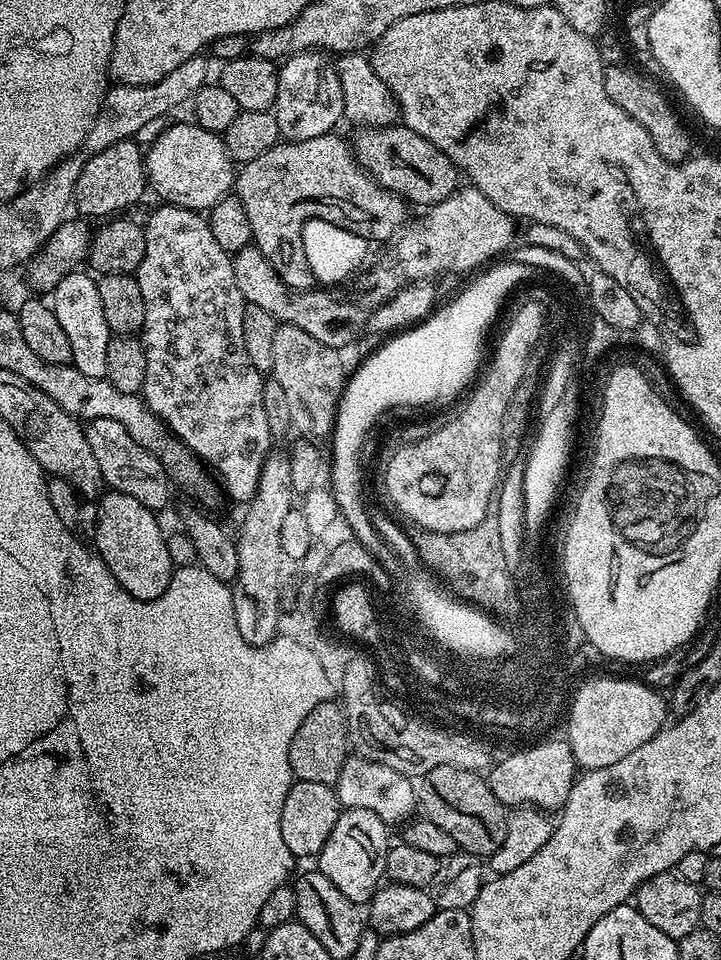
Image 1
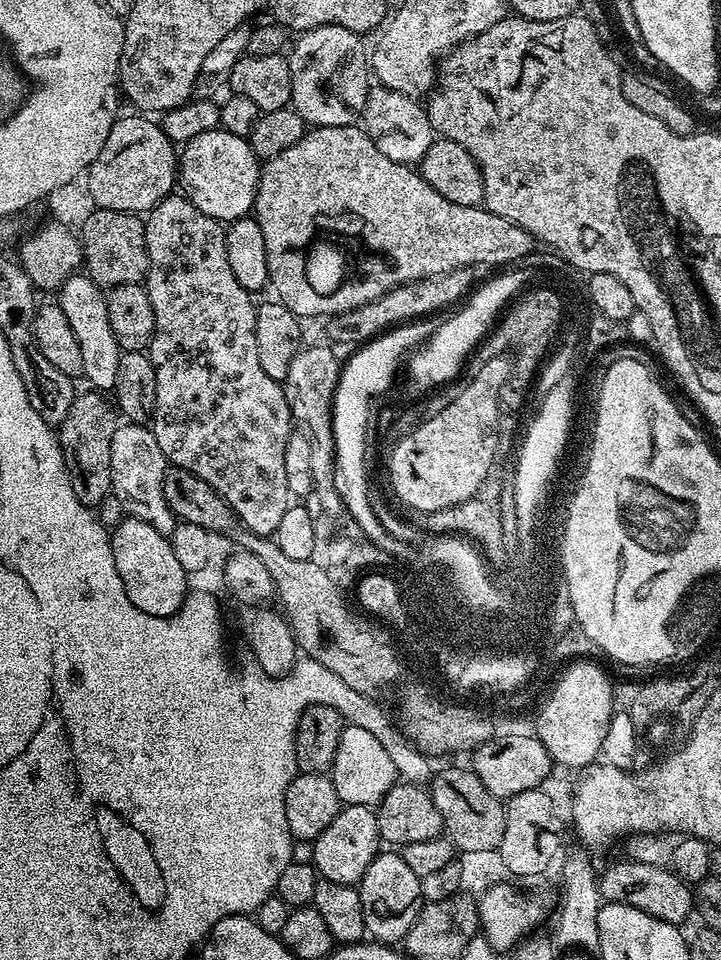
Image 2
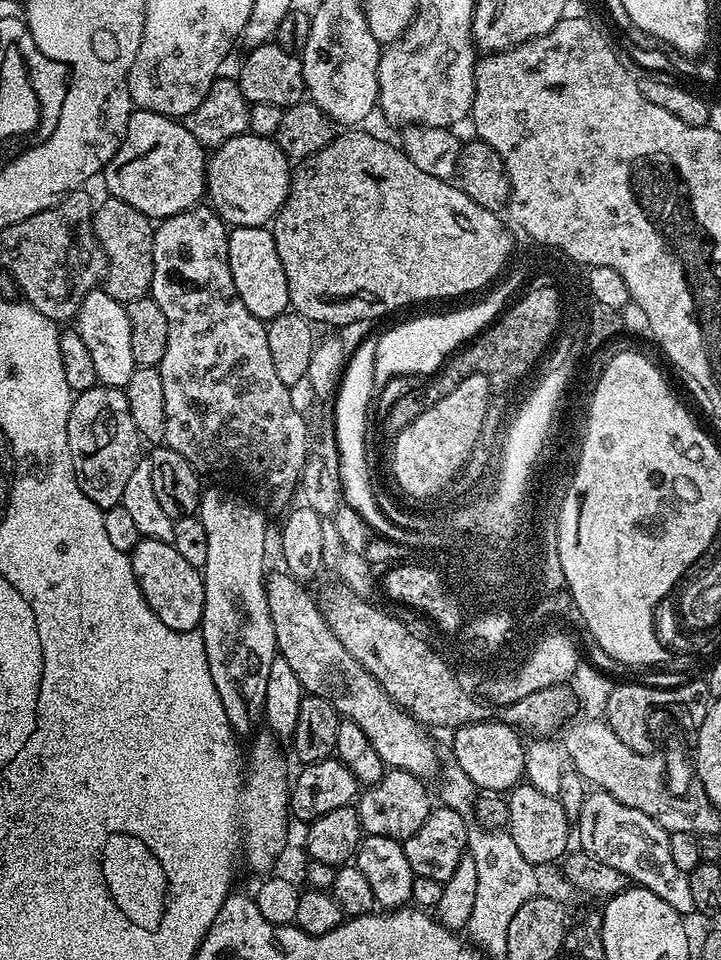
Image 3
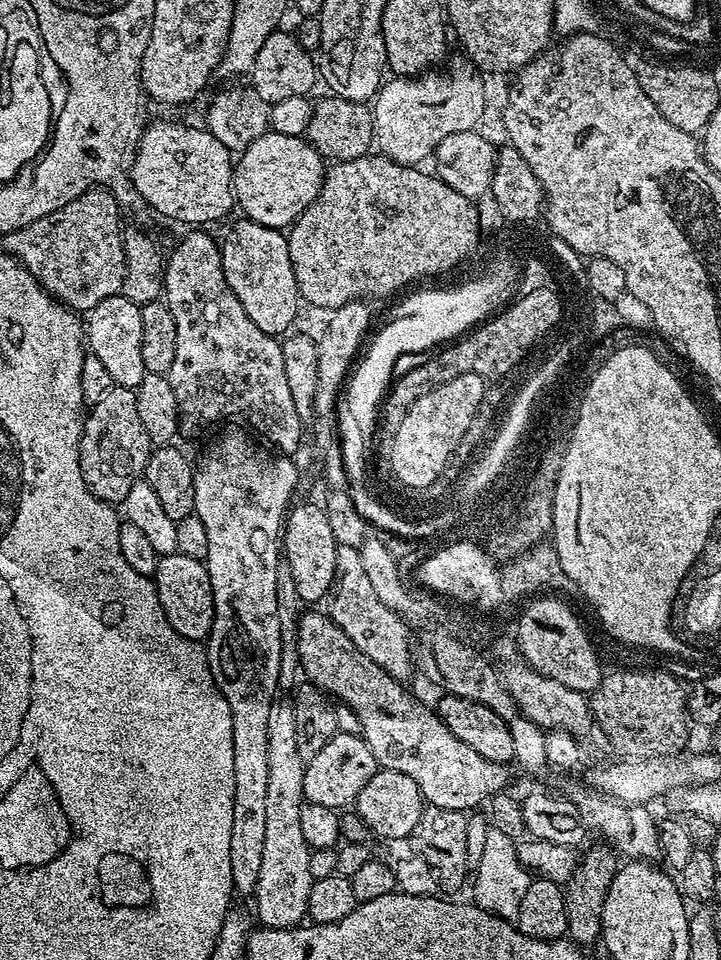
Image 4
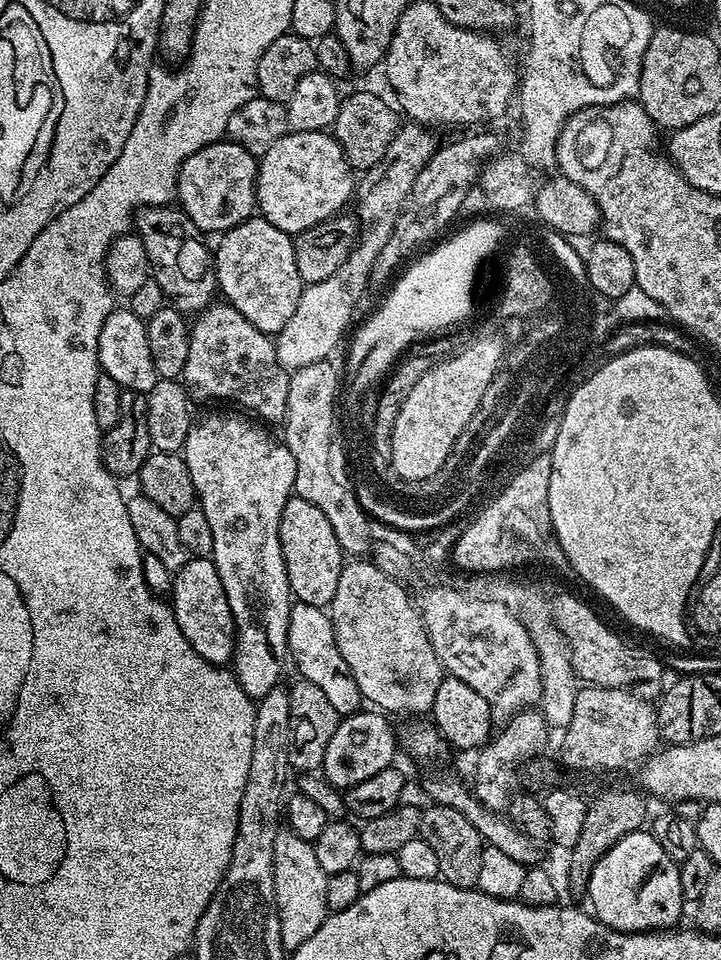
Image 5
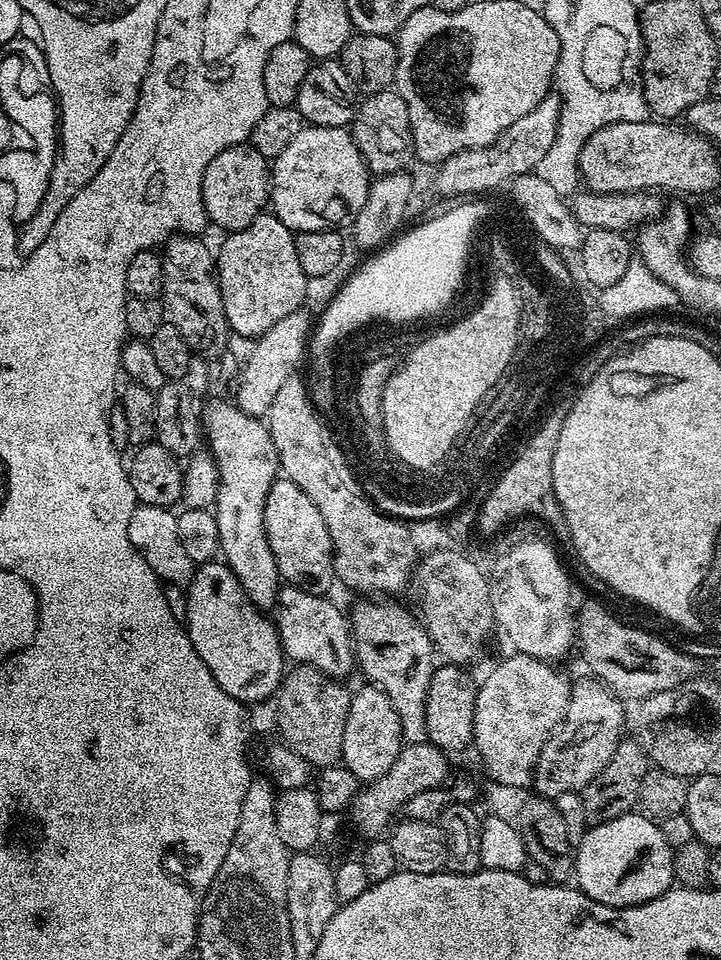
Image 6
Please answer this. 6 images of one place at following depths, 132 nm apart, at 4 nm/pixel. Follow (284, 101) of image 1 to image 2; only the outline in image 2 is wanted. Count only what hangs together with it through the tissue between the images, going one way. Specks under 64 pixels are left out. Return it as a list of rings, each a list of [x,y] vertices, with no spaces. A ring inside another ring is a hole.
[[[337,24],[312,28],[299,33],[295,39],[296,45],[291,45],[288,56],[292,75],[291,107],[308,126],[355,125],[370,91],[370,60],[360,41],[363,39],[346,26]]]

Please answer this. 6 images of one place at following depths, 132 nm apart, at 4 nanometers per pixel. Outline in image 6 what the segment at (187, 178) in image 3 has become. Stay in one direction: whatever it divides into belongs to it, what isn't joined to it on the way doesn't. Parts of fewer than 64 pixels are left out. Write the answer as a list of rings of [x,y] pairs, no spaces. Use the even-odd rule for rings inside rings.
[[[251,143],[235,144],[222,150],[206,166],[206,174],[202,178],[202,202],[213,225],[224,228],[228,232],[237,232],[254,218],[258,218],[265,211],[270,200],[270,161],[258,154]]]

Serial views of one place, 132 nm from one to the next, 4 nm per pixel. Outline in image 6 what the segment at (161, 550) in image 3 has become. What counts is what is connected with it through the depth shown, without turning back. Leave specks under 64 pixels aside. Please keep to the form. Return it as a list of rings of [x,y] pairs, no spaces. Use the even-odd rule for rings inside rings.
[[[223,562],[199,565],[192,575],[192,581],[186,585],[186,593],[188,637],[194,650],[198,650],[198,658],[202,658],[210,674],[214,674],[214,682],[218,682],[218,686],[222,686],[222,690],[226,690],[226,694],[230,694],[230,698],[239,704],[253,706],[252,704],[260,704],[263,700],[271,701],[280,691],[280,682],[286,671],[286,655],[281,648],[277,625],[269,617],[268,621],[264,617],[267,615],[256,608],[254,602],[250,602],[246,590],[242,590],[242,582],[238,582],[238,578]]]

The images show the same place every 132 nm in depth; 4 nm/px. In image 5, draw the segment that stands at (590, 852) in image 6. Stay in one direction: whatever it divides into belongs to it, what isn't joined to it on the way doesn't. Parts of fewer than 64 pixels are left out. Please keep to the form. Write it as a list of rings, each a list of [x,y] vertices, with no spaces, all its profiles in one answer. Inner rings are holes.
[[[648,830],[626,834],[606,850],[590,874],[586,895],[596,919],[619,932],[675,929],[686,907],[679,863],[658,846]]]

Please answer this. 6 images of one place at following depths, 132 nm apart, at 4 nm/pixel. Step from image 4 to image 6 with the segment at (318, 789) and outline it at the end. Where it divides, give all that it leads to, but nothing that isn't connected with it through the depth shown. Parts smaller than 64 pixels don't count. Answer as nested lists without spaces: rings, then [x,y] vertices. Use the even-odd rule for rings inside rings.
[[[365,683],[365,688],[355,689],[350,702],[350,714],[346,718],[346,734],[342,734],[343,767],[349,768],[361,782],[377,780],[394,766],[402,747],[399,716],[387,697],[375,684]]]

